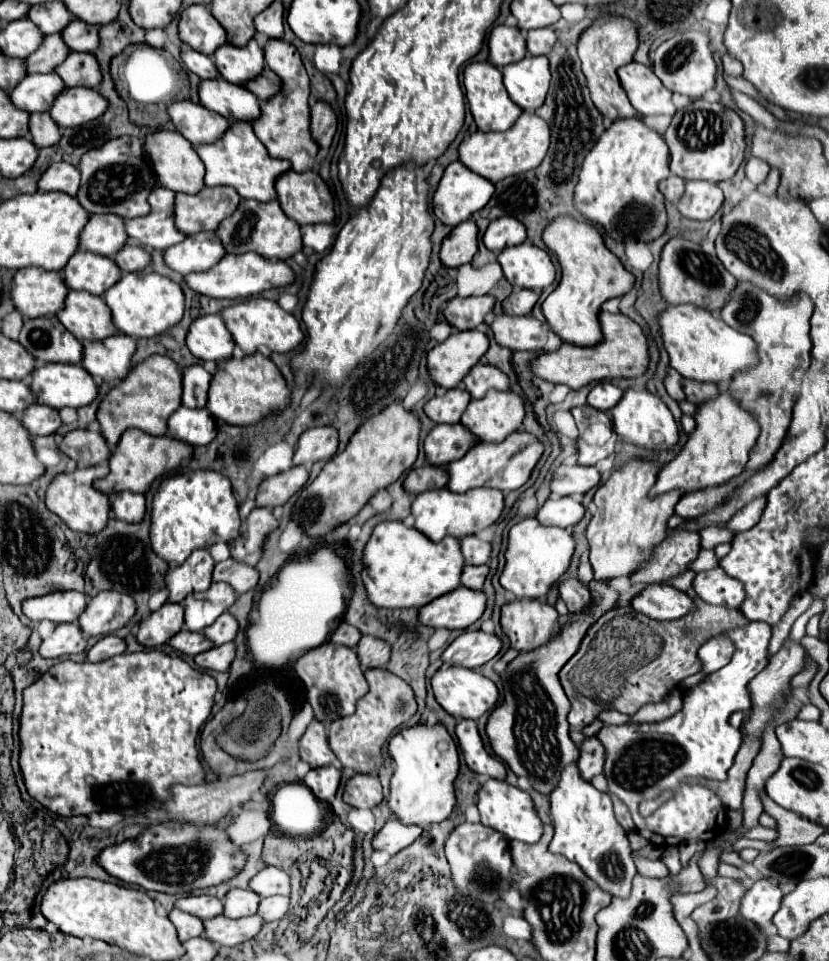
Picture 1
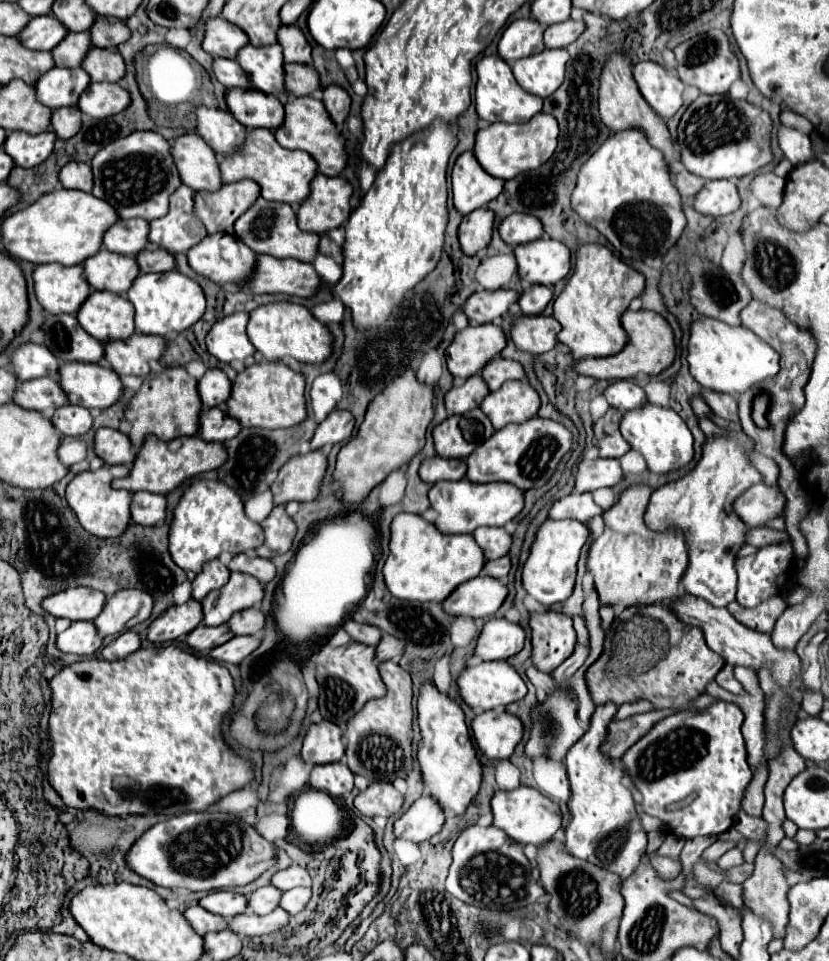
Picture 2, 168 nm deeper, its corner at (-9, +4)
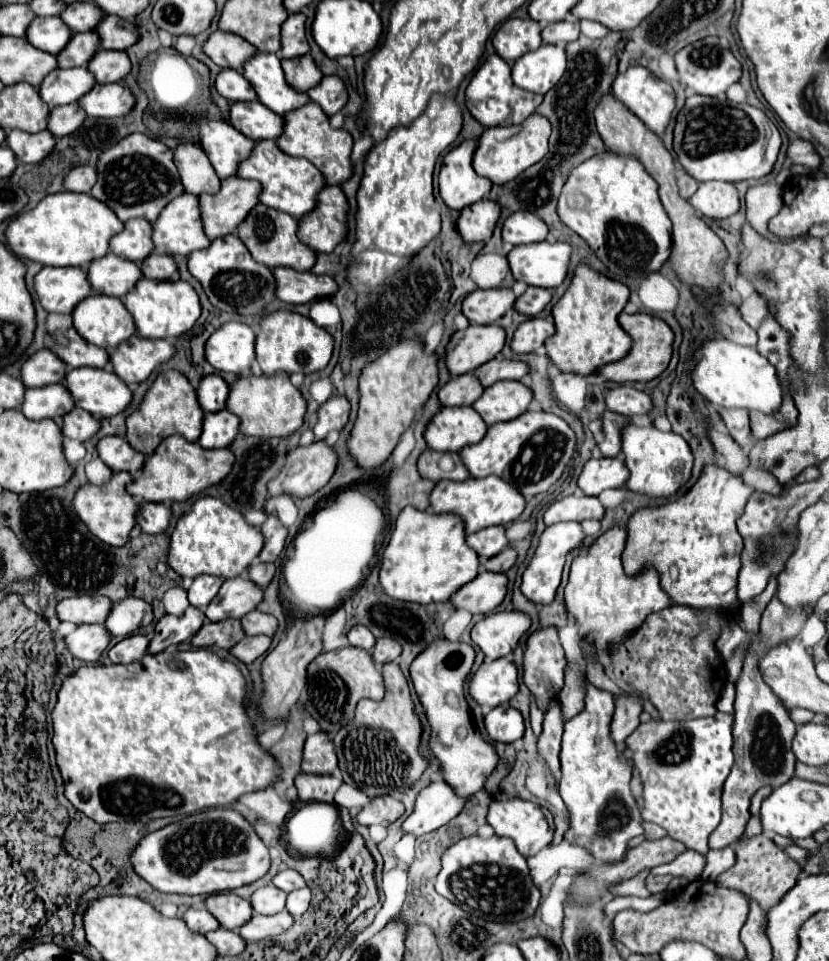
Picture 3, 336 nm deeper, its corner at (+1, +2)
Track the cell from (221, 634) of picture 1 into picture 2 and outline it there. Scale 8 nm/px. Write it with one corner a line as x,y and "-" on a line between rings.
251,607
235,613
229,619
229,627
235,635
259,635
265,629
265,615
261,613
261,609

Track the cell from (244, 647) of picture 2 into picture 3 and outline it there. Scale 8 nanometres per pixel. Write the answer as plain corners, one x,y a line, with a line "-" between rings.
255,635
255,637
243,637
237,645
233,645
229,649
229,653
233,657
237,657
239,661
243,661
245,665
249,665
251,661
255,661
259,655
263,655
271,645
271,637
267,635

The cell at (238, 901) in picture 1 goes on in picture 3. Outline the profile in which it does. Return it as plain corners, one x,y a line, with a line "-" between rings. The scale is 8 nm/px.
267,885
267,887
257,889
249,901
251,901
251,907
255,913
273,915
273,913
279,913
285,909
285,897
287,895
281,889
277,889
275,885

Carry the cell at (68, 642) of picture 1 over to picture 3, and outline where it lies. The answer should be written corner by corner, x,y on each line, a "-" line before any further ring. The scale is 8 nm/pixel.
101,623
79,625
73,633
65,637
65,645
69,653
85,663
93,663
101,657
101,653
109,647
109,633

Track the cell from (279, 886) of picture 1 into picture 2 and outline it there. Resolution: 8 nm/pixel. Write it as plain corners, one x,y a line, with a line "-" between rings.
291,865
273,875
273,885
281,891
289,891
293,887
311,887
311,877
301,865

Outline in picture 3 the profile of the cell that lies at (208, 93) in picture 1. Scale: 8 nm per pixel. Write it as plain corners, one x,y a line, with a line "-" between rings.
245,101
245,103
231,103
229,109
231,125
247,135
253,141
261,139
277,139
283,129
283,117
265,109
261,101

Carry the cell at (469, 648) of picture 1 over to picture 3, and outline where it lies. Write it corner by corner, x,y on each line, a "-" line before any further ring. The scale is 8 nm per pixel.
519,611
491,613
475,623
471,639
485,653
485,659
501,659
513,653
517,641
529,629
529,625
531,625
529,615

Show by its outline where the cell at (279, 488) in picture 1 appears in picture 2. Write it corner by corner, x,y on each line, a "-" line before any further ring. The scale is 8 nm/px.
317,449
291,457
271,483
275,505
289,501
315,501
327,471
327,455

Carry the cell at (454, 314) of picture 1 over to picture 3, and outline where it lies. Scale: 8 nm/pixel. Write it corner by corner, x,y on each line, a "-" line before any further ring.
477,289
463,299
463,315
469,319
469,323
491,325
513,307
513,301
515,295
511,289

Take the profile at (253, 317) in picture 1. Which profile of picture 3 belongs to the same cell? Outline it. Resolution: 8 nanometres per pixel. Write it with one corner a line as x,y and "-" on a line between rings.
279,309
265,315
259,321
255,351
257,351
257,361
261,365
261,371
265,375
273,375
277,371
285,371
285,373
301,371
307,375
325,369
333,353
333,337
325,329
317,327
309,317

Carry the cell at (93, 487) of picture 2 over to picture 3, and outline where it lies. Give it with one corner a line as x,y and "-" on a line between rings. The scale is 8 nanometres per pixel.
125,471
121,473
113,473
111,479
105,485
81,485
73,497
73,509
77,513
77,517
87,525
87,529
99,537
101,541
105,541
107,545
115,545
121,547
125,545
125,541
129,539
129,531
135,525
135,513
139,509
139,505
135,503
135,499
127,493
125,485
131,481
133,477

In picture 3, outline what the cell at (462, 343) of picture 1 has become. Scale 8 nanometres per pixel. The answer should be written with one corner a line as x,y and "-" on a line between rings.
469,325
465,331
455,331
445,349
445,365
453,377
475,371
479,365
491,361
505,345
505,331
499,325

